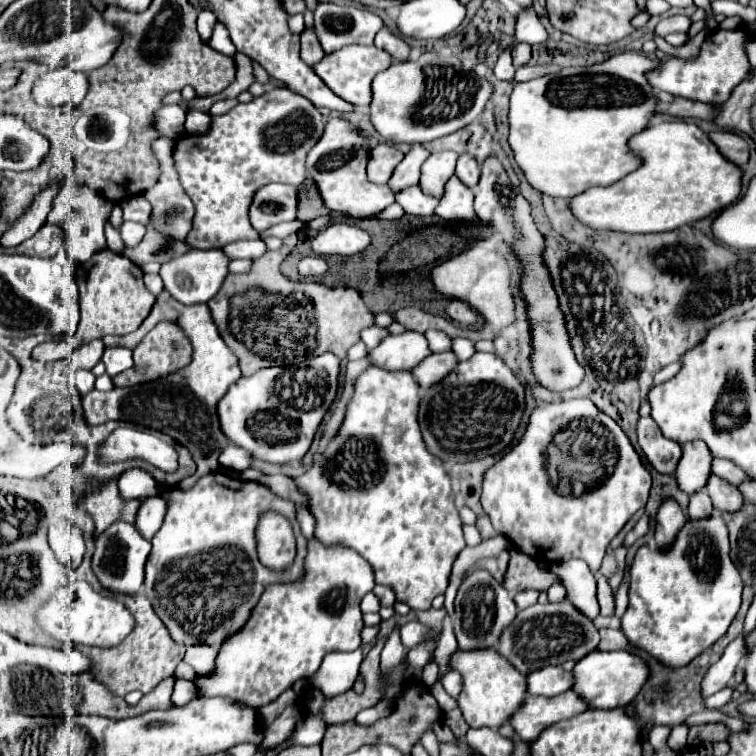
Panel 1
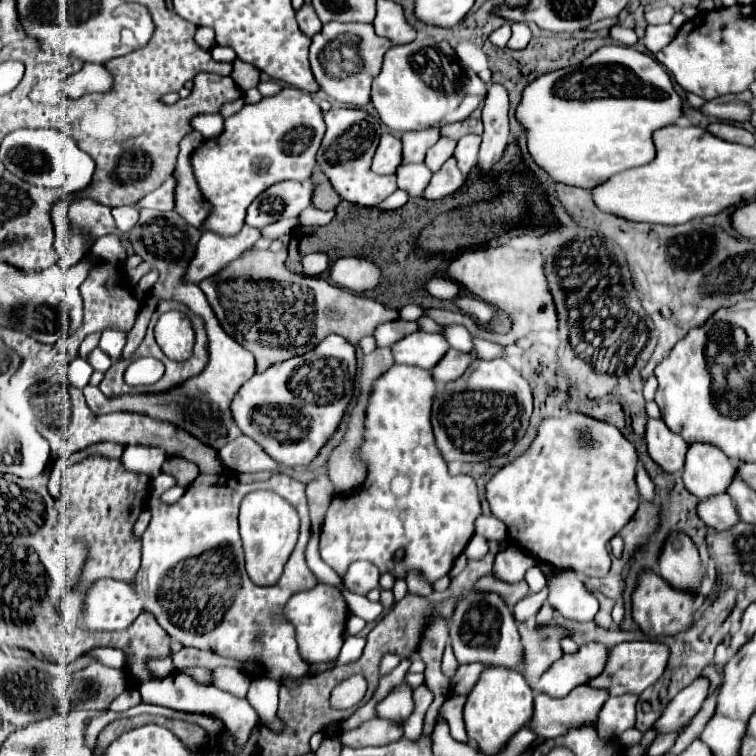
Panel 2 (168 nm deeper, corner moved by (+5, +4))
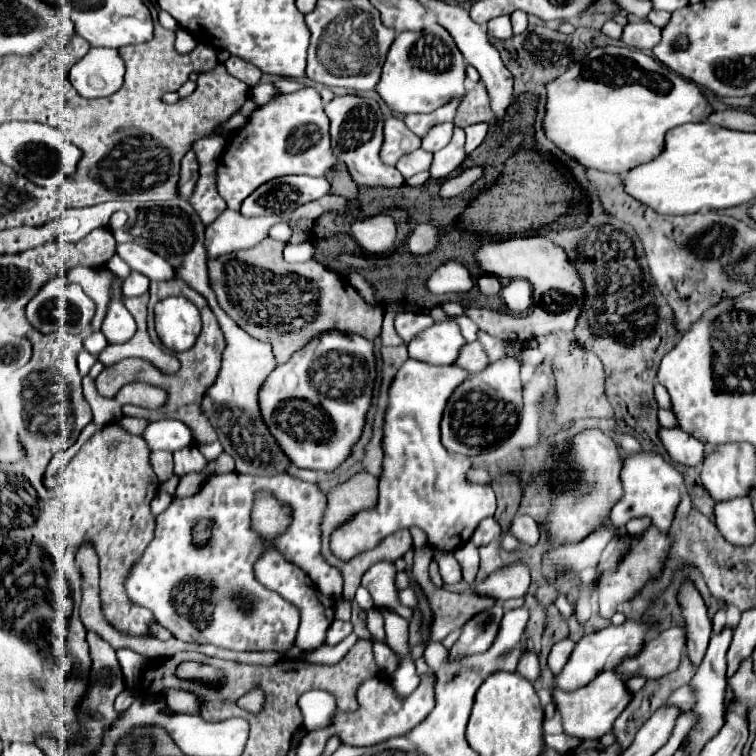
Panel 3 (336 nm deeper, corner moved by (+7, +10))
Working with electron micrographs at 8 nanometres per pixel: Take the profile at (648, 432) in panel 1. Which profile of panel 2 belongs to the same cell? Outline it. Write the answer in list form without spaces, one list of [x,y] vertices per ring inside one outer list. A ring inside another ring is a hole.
[[[649,420],[647,422],[647,448],[651,458],[665,470],[665,472],[679,472],[685,464],[685,454],[689,444],[673,434],[663,420]]]

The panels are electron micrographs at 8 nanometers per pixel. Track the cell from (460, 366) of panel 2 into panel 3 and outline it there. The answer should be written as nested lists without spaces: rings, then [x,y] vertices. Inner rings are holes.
[[[469,342],[469,344],[465,344],[461,350],[459,350],[459,356],[457,356],[457,360],[455,360],[455,364],[459,366],[459,368],[463,368],[465,372],[469,372],[469,374],[477,374],[479,370],[483,370],[485,366],[487,366],[487,356],[485,356],[485,352],[483,352],[483,348],[481,348],[481,344],[479,342]]]

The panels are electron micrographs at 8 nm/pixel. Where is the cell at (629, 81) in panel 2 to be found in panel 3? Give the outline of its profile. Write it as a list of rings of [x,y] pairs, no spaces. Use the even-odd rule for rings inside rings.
[[[597,46],[585,62],[573,64],[565,74],[545,84],[547,102],[543,130],[545,136],[569,158],[583,168],[625,174],[627,170],[653,160],[663,150],[665,132],[687,122],[701,122],[711,112],[709,102],[693,82],[685,82],[679,74],[665,68],[649,54],[627,46]]]

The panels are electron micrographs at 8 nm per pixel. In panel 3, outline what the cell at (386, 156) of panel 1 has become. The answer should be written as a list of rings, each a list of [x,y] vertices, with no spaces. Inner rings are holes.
[[[389,118],[383,126],[383,134],[385,134],[385,140],[379,156],[381,156],[381,162],[387,166],[395,166],[401,156],[421,146],[421,140],[411,130],[407,130],[401,118]]]

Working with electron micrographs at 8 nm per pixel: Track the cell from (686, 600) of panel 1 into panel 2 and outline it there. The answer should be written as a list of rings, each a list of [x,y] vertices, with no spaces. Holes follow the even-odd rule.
[[[643,572],[637,584],[637,590],[633,592],[633,620],[639,624],[639,628],[647,636],[673,636],[683,630],[687,630],[693,624],[693,616],[697,610],[705,610],[709,606],[709,598],[705,596],[693,596],[681,590],[671,588],[665,584],[663,578],[659,578],[653,572]]]

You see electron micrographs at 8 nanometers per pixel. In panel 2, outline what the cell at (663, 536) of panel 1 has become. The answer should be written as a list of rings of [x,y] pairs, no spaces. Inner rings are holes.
[[[685,534],[669,538],[669,542],[665,544],[659,558],[659,576],[669,582],[669,586],[673,586],[675,590],[685,590],[693,594],[701,592],[703,570],[699,554]]]

